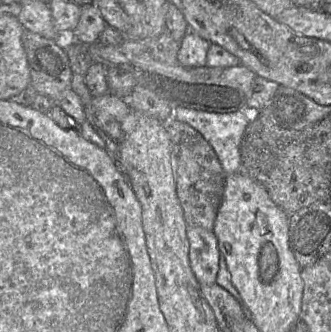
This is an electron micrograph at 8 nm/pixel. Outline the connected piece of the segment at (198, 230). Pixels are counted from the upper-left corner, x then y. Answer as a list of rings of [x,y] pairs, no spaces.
[[[199,226],[187,227],[190,267],[200,285],[216,283],[220,251],[213,231]]]

